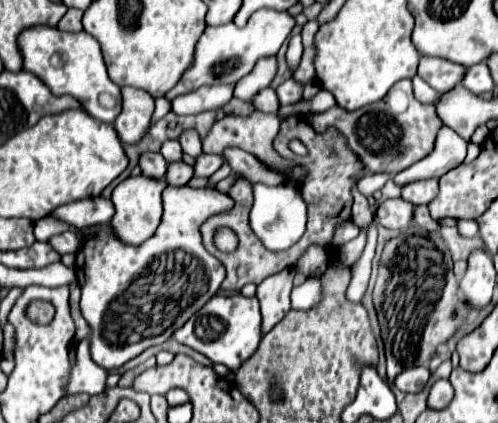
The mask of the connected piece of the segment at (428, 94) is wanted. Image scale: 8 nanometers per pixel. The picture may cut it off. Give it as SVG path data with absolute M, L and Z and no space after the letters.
M417 75L411 79L411 83L413 83L413 93L421 103L433 103L439 97L439 93L435 89L431 89L425 81L421 81Z

